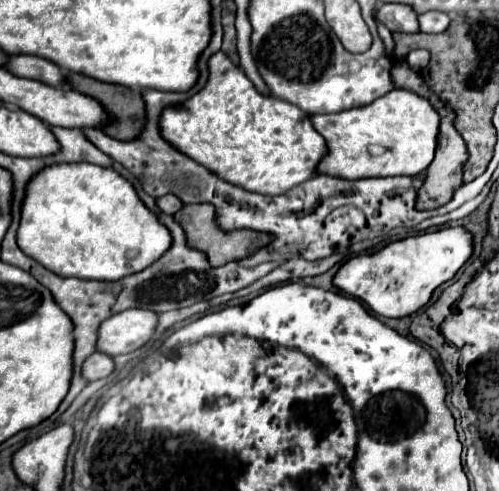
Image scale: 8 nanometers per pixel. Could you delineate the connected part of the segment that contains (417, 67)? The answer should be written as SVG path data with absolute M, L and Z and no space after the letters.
M417 49L417 51L411 51L407 55L407 65L413 69L413 71L421 71L427 67L427 61L429 61L429 53L425 49Z

